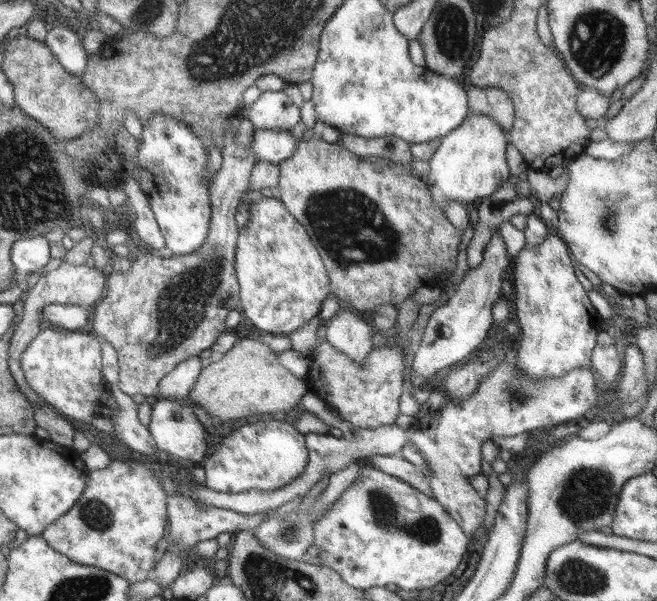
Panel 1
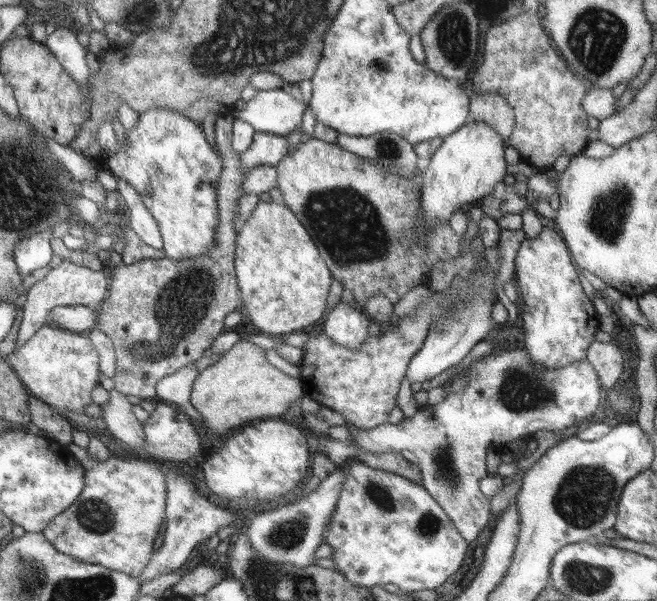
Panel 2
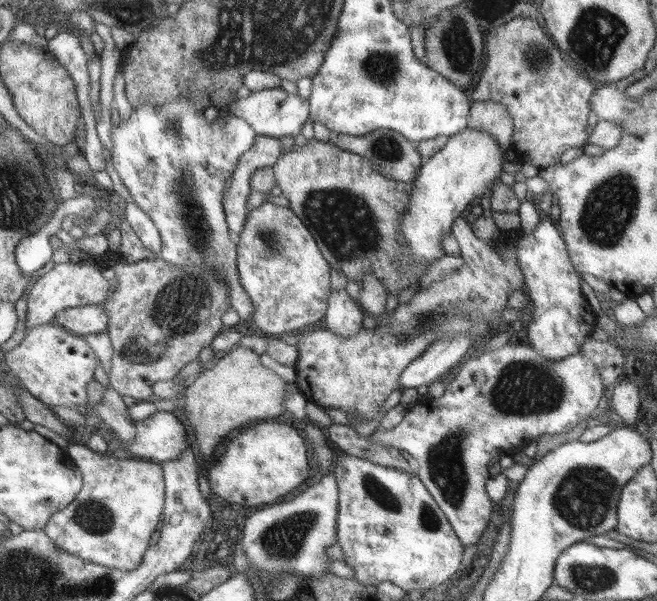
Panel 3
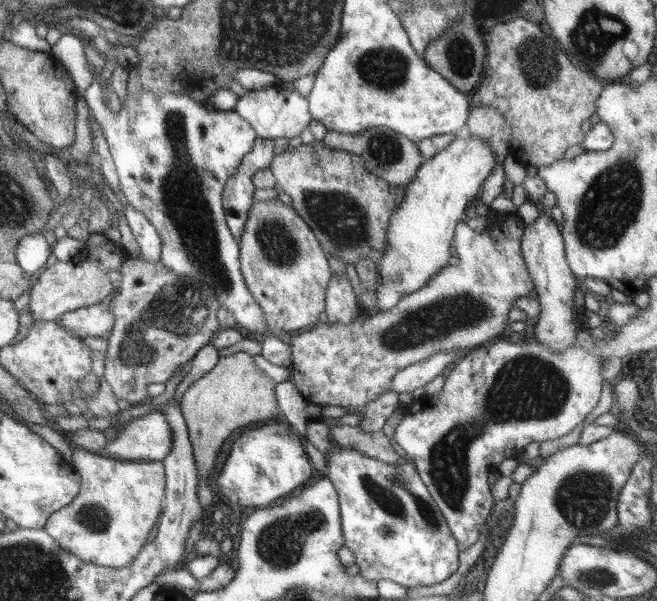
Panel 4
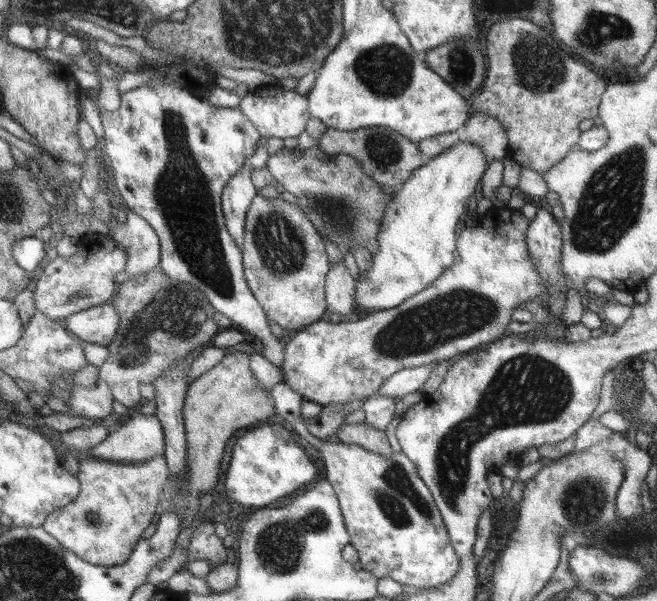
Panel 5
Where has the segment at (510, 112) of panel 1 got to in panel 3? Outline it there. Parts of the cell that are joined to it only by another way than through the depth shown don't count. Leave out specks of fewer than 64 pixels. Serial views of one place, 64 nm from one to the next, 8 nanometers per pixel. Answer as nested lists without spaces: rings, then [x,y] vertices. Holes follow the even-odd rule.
[[[492,100],[473,102],[469,114],[471,121],[468,129],[488,131],[499,142],[503,151],[511,148],[514,123],[506,106]]]

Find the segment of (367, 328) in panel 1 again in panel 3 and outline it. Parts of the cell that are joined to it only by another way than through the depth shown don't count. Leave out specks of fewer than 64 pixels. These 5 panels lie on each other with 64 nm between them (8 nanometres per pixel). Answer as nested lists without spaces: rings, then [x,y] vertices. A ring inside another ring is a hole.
[[[346,289],[330,294],[329,310],[323,327],[338,337],[352,337],[363,328],[364,312],[356,300],[351,299]]]

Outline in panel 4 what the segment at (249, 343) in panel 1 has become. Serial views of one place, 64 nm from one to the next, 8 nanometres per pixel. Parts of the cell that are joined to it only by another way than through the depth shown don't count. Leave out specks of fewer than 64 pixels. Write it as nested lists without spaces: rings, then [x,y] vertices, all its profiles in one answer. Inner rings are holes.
[[[236,352],[225,358],[220,357],[215,368],[196,380],[182,394],[179,406],[189,429],[201,479],[205,483],[212,482],[210,476],[216,472],[216,456],[220,452],[220,446],[236,428],[274,421],[279,413],[275,387],[274,380],[254,364],[253,356],[246,352]]]

